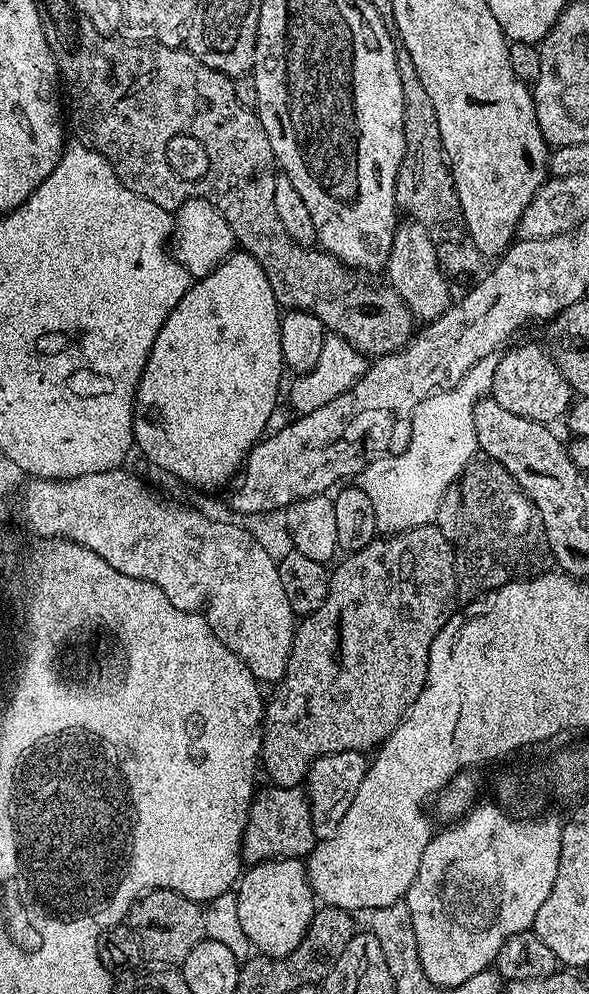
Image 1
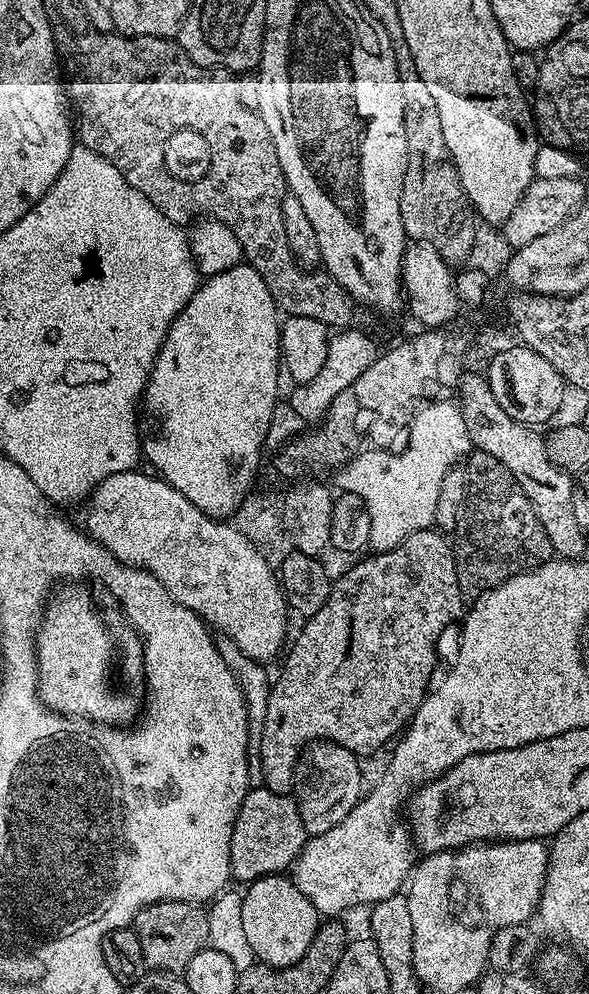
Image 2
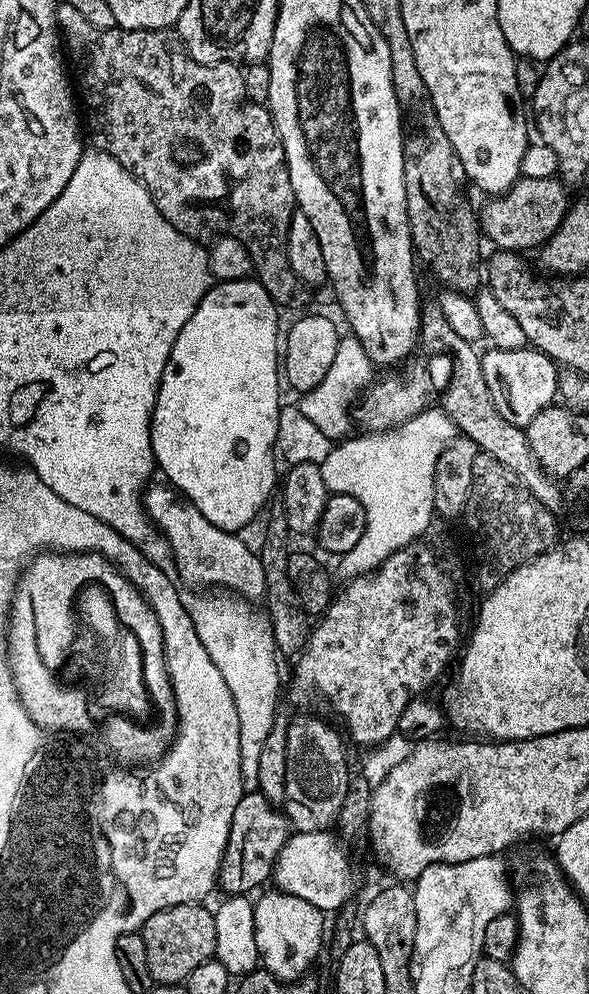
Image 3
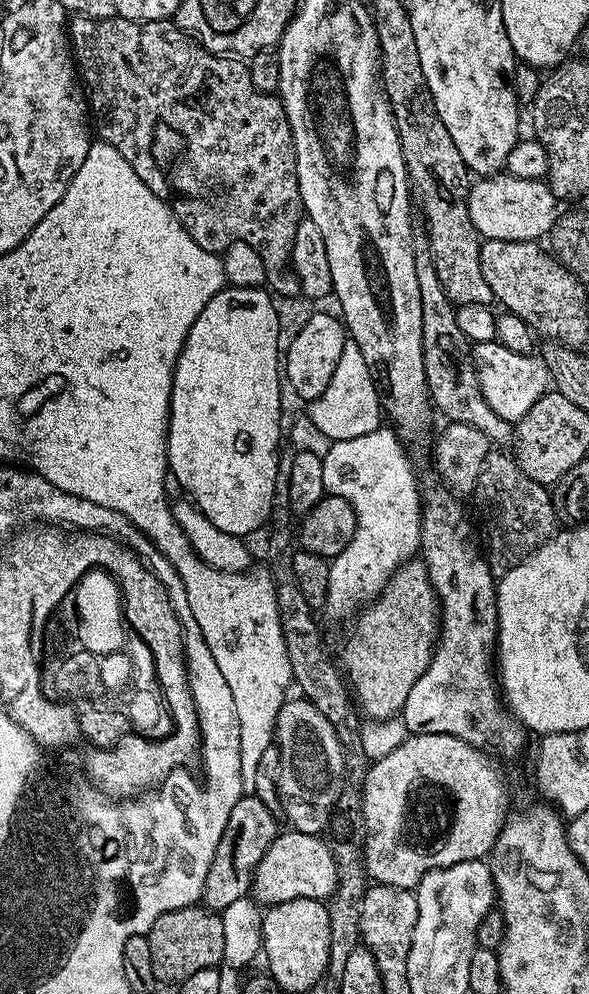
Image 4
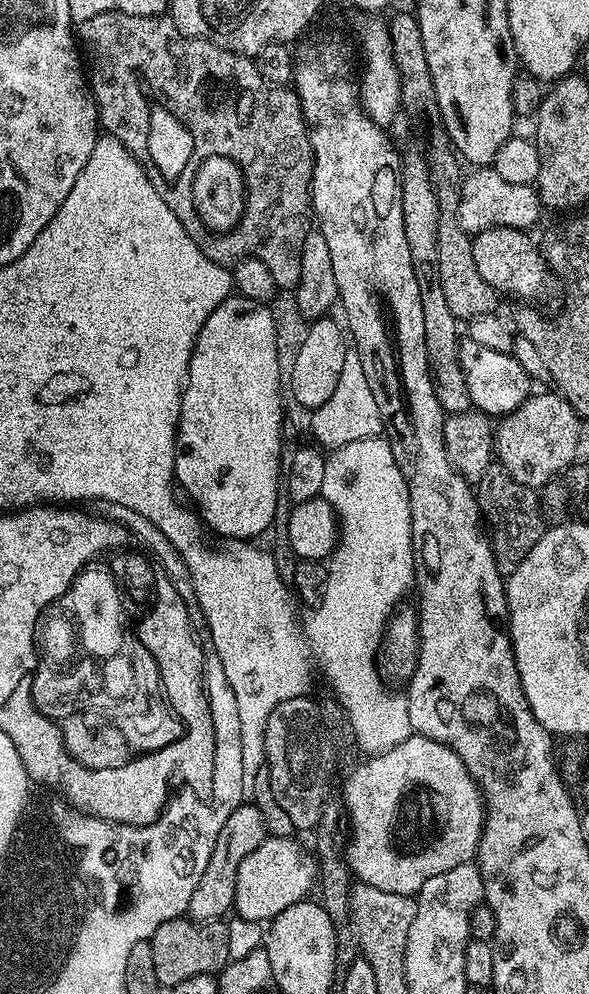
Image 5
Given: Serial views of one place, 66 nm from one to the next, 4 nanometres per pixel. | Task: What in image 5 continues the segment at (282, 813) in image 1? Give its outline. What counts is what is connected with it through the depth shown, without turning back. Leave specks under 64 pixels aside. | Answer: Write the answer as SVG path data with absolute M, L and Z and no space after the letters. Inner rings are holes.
M241 802L232 811L230 818L226 818L221 832L218 833L218 842L214 842L214 854L210 854L210 862L206 862L206 870L202 870L202 878L198 878L194 894L190 894L187 915L191 919L197 922L216 922L227 917L228 911L230 913L233 911L236 902L238 866L242 866L242 858L246 858L250 850L258 850L258 846L265 839L264 819L255 803Z

